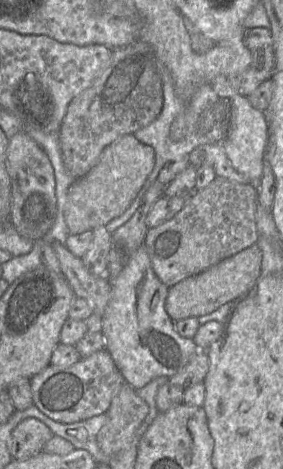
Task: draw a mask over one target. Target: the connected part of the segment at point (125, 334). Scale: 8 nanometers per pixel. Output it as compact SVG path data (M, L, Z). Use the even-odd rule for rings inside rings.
M144 244L135 251L119 275L109 282L111 294L102 316L102 334L105 349L110 353L126 383L136 390L156 377L171 377L180 371L199 349L192 338L179 335L174 327L174 321L166 312L165 301L169 287L154 272Z

